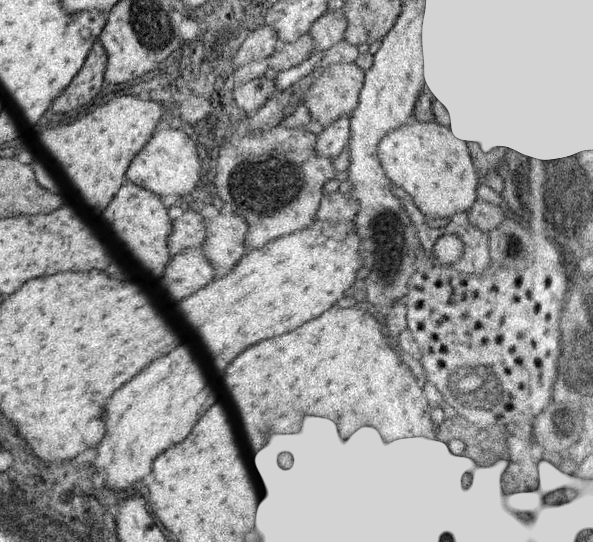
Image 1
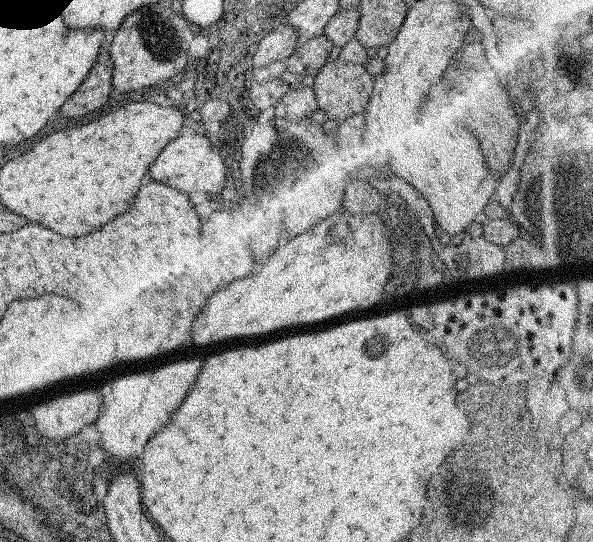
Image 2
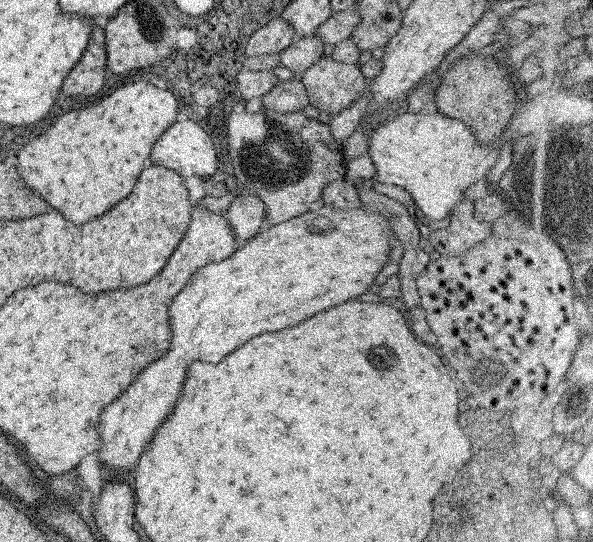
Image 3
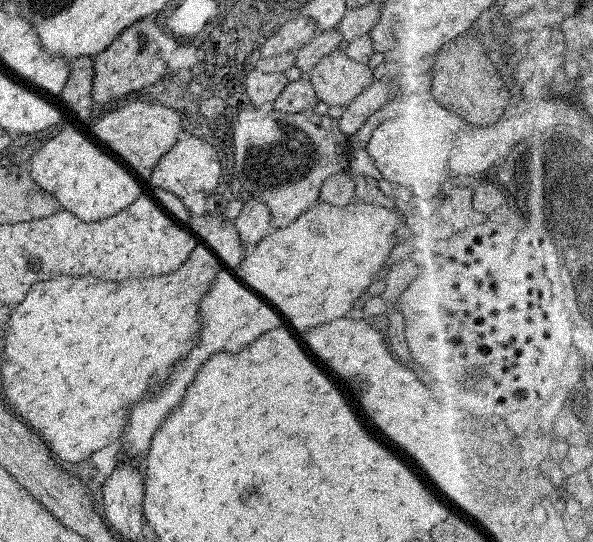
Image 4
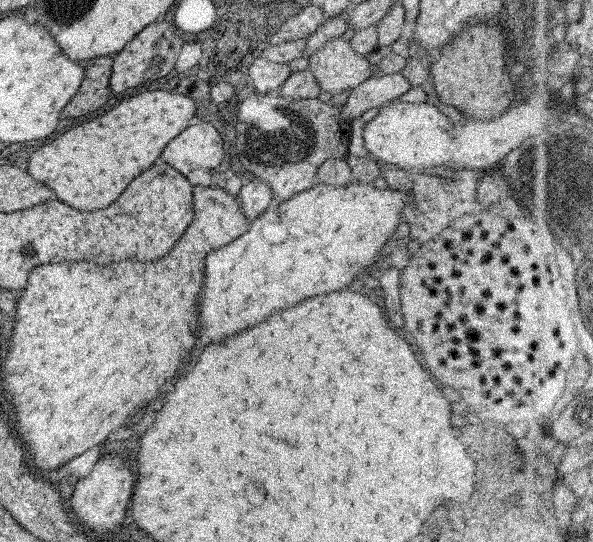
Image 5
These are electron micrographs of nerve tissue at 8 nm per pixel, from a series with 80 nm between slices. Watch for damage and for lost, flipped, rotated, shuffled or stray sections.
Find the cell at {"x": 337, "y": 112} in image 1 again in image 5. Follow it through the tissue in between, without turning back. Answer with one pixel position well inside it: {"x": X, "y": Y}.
{"x": 335, "y": 66}

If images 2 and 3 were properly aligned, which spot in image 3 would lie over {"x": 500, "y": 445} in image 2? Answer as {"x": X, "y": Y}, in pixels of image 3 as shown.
{"x": 488, "y": 463}

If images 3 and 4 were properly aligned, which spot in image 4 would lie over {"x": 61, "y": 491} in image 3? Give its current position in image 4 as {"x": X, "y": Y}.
{"x": 73, "y": 483}

